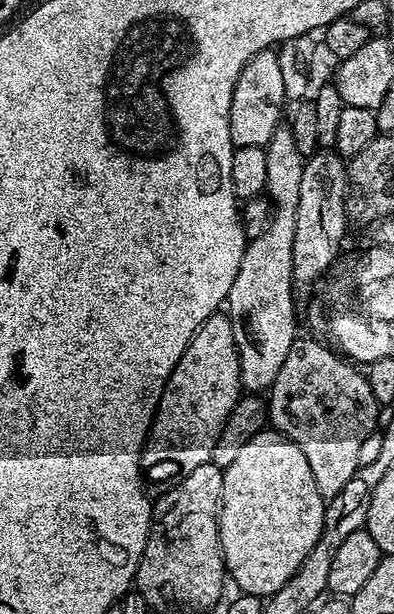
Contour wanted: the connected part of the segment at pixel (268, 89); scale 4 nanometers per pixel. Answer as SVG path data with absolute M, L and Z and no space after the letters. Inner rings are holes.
M263 52L246 67L235 84L231 106L231 140L234 147L257 146L264 148L273 139L273 134L283 122L287 99L283 88L283 72L279 68L277 54Z

